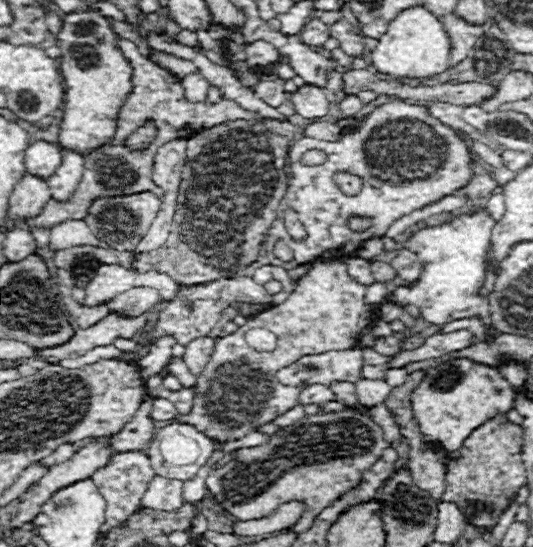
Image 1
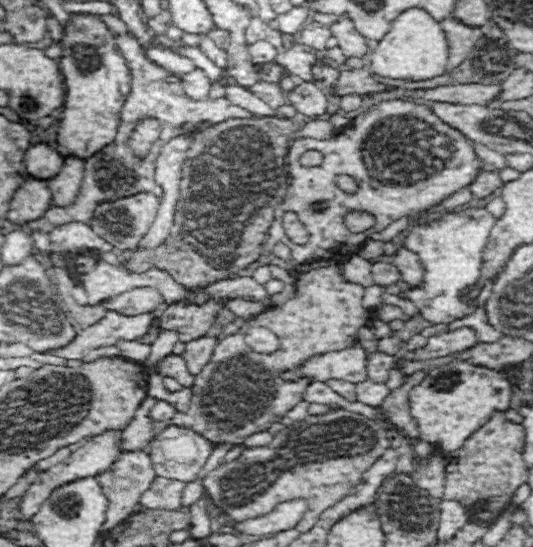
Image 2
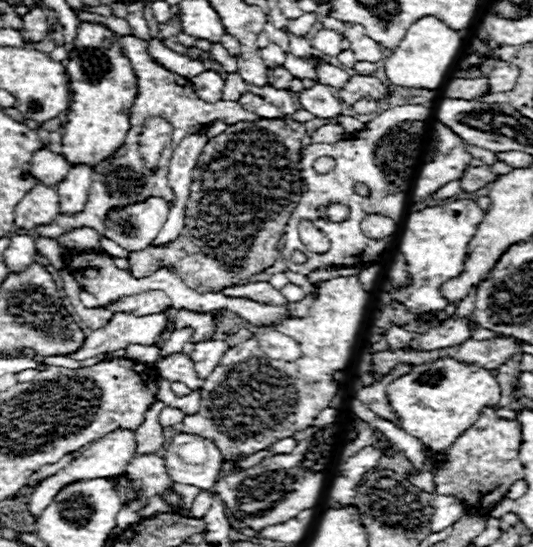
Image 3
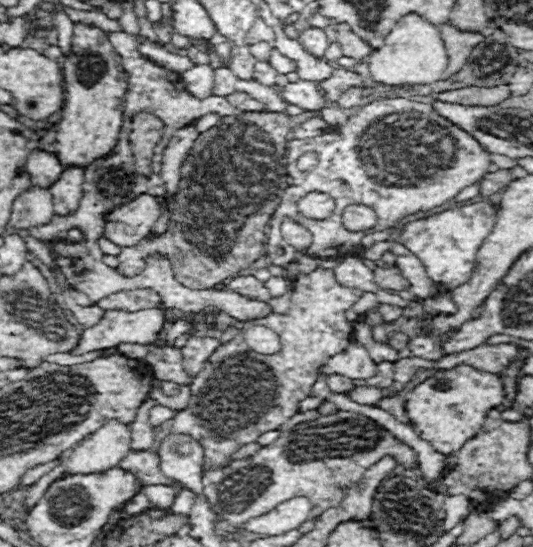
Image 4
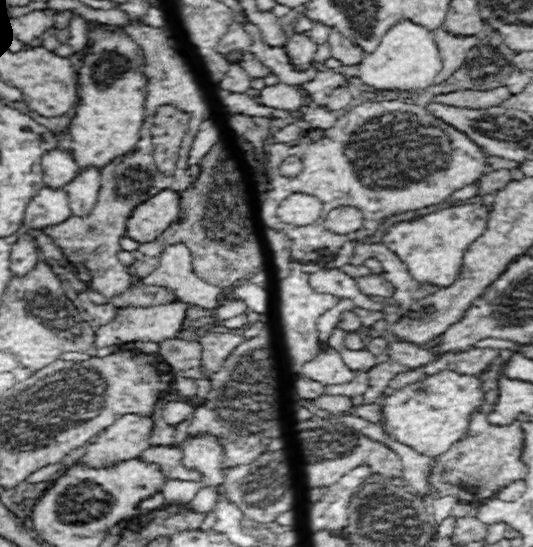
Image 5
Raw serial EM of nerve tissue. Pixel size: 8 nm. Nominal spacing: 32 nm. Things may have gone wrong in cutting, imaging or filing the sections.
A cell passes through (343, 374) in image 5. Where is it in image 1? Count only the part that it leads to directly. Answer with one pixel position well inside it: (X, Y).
(321, 369)

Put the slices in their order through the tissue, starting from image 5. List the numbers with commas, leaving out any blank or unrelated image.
5, 4, 3, 2, 1

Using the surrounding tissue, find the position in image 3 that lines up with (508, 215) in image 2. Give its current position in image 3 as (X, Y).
(496, 211)

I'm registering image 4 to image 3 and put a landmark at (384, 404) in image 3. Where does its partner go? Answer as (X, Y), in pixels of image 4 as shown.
(403, 411)

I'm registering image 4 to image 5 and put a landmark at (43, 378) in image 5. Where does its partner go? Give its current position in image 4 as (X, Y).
(33, 380)

